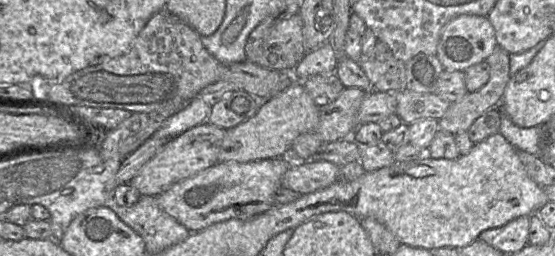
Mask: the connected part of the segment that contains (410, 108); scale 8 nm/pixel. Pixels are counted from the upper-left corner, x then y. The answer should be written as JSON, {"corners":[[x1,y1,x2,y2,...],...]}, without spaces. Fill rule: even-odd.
{"corners":[[408,89,395,92,395,97,396,114,406,124,426,118,439,120,451,105,450,101,435,93,416,93]]}

